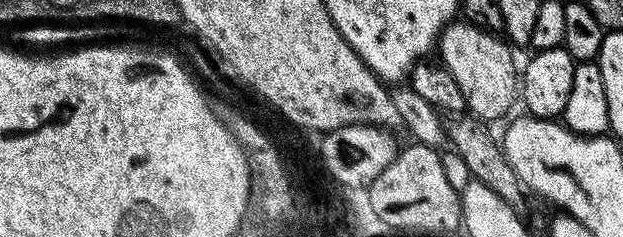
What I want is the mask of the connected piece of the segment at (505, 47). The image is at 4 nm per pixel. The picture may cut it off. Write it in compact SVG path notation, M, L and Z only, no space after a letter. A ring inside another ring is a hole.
M453 21L445 27L444 31L440 34L438 40L438 52L440 51L440 56L438 56L439 62L447 68L449 72L451 72L452 76L456 81L458 81L458 85L462 89L462 93L464 94L464 100L466 102L467 108L471 111L471 114L476 118L483 121L491 121L490 119L500 119L504 114L507 113L508 110L511 109L512 106L515 105L516 101L518 103L518 88L521 86L522 79L518 74L518 69L516 73L516 59L512 56L514 53L513 48L509 46L507 42L499 34L493 33L491 31L485 31L482 27L477 27L475 23L470 23L467 21Z

